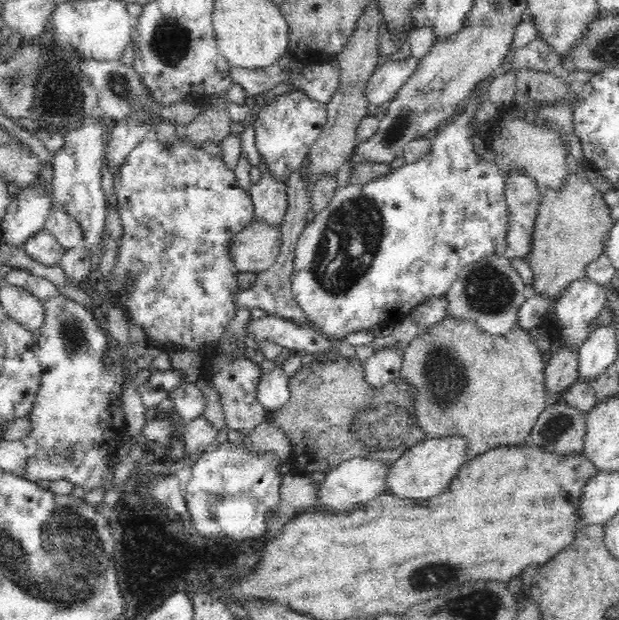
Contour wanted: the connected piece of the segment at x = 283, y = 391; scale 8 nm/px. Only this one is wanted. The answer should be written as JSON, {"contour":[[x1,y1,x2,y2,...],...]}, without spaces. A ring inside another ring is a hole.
{"contour":[[279,365,260,377,256,385,256,398,267,413,277,411,289,401,289,380]]}

